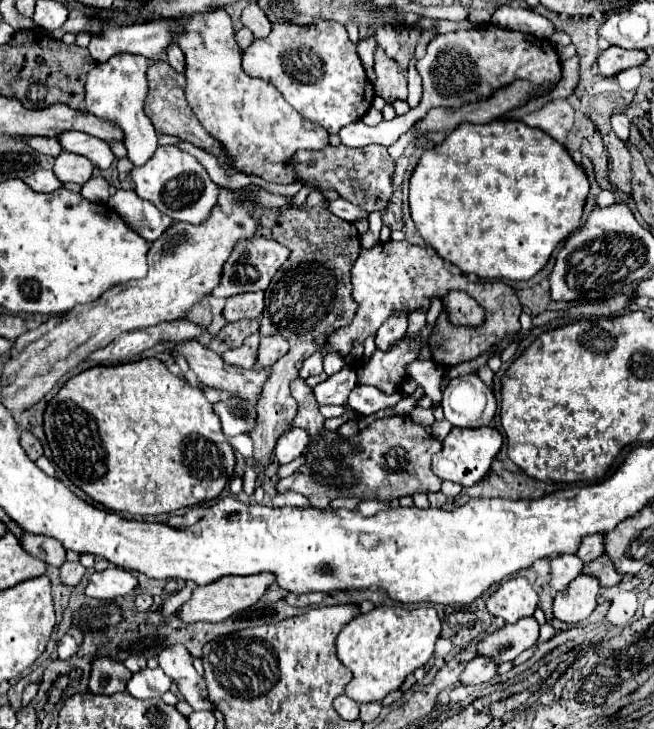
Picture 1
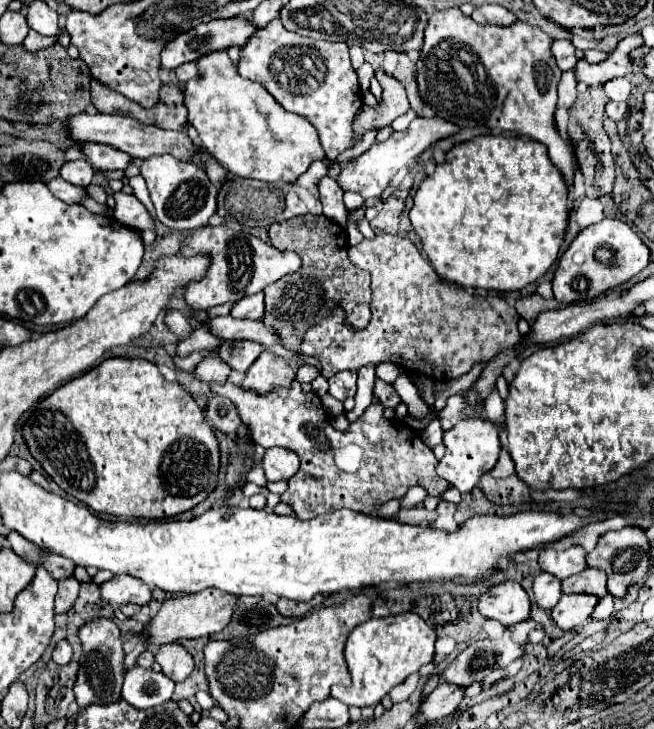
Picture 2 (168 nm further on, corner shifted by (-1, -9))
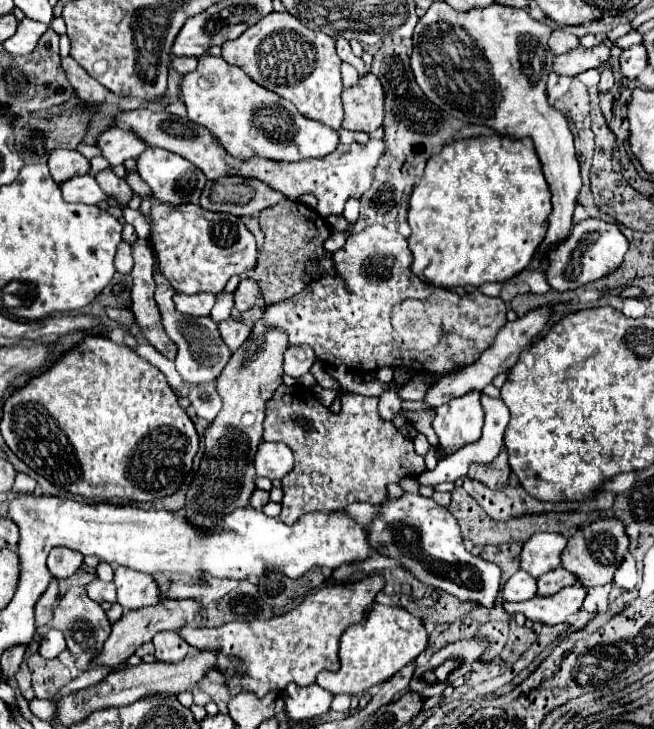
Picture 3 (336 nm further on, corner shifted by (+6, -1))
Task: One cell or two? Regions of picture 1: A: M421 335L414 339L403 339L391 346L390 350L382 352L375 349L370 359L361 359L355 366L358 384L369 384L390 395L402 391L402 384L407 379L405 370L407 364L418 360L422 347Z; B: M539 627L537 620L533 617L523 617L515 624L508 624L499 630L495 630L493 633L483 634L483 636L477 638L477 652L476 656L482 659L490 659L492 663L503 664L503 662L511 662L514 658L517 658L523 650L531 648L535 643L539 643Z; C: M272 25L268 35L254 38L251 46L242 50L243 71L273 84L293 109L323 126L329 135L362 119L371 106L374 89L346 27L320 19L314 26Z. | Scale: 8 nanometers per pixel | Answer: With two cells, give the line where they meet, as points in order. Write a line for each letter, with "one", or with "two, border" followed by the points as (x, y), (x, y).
A: one
B: one
C: one

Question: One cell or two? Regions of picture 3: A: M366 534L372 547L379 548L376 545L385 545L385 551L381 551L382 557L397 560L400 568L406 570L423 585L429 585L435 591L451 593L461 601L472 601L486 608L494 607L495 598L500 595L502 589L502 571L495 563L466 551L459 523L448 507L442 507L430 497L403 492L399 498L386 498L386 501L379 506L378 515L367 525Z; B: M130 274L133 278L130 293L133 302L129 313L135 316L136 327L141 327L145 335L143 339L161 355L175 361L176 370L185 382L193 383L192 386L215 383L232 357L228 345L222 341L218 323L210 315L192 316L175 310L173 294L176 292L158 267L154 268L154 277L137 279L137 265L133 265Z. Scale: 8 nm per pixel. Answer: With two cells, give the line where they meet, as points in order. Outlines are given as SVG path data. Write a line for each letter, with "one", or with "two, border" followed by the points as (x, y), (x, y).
A: one
B: two, border (154, 277), (155, 289), (153, 298), (160, 311), (163, 329), (176, 346), (174, 360)

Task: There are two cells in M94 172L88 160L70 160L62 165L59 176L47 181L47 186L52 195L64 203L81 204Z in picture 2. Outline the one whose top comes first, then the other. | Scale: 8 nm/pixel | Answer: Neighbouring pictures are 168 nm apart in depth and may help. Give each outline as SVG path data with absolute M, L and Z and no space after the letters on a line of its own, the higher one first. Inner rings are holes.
M77 159L70 160L60 169L59 176L68 184L77 185L79 187L87 188L92 182L95 170L88 160Z
M56 176L52 181L47 181L47 186L54 197L68 204L81 204L87 195L86 188L68 184L62 176Z

